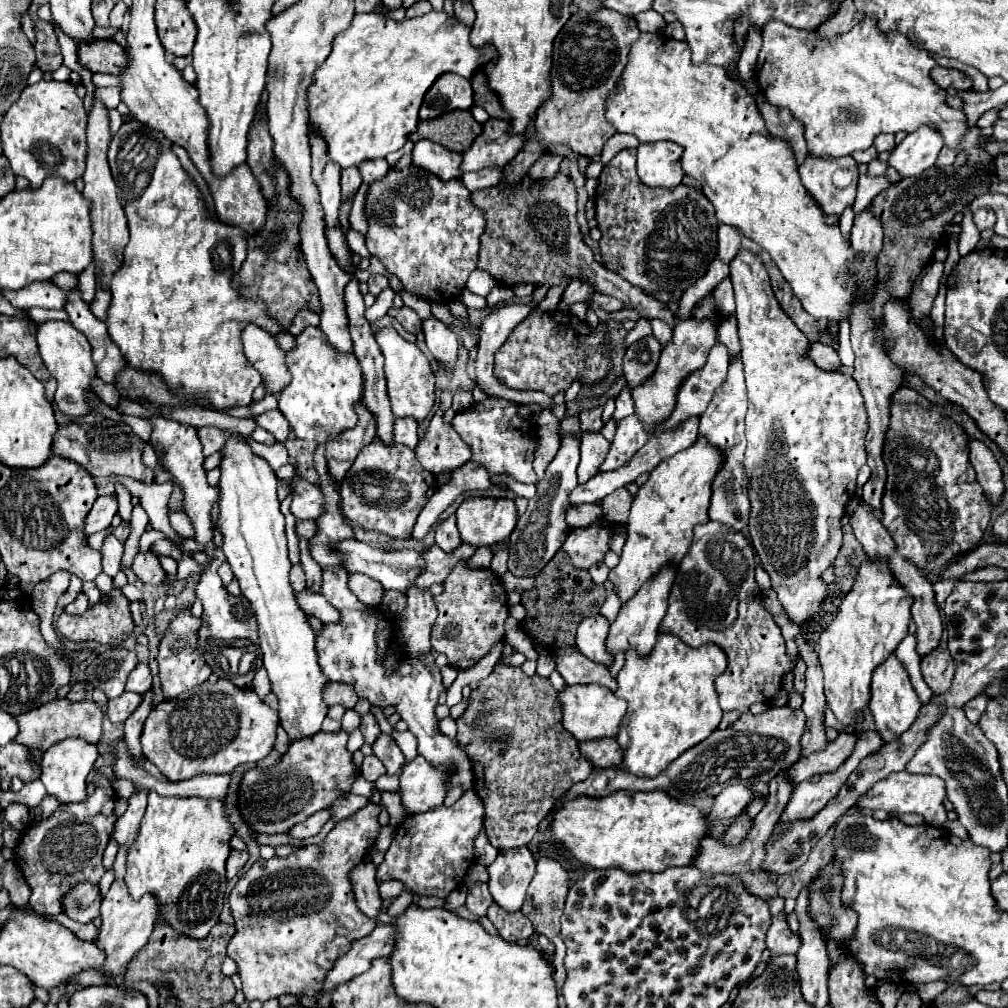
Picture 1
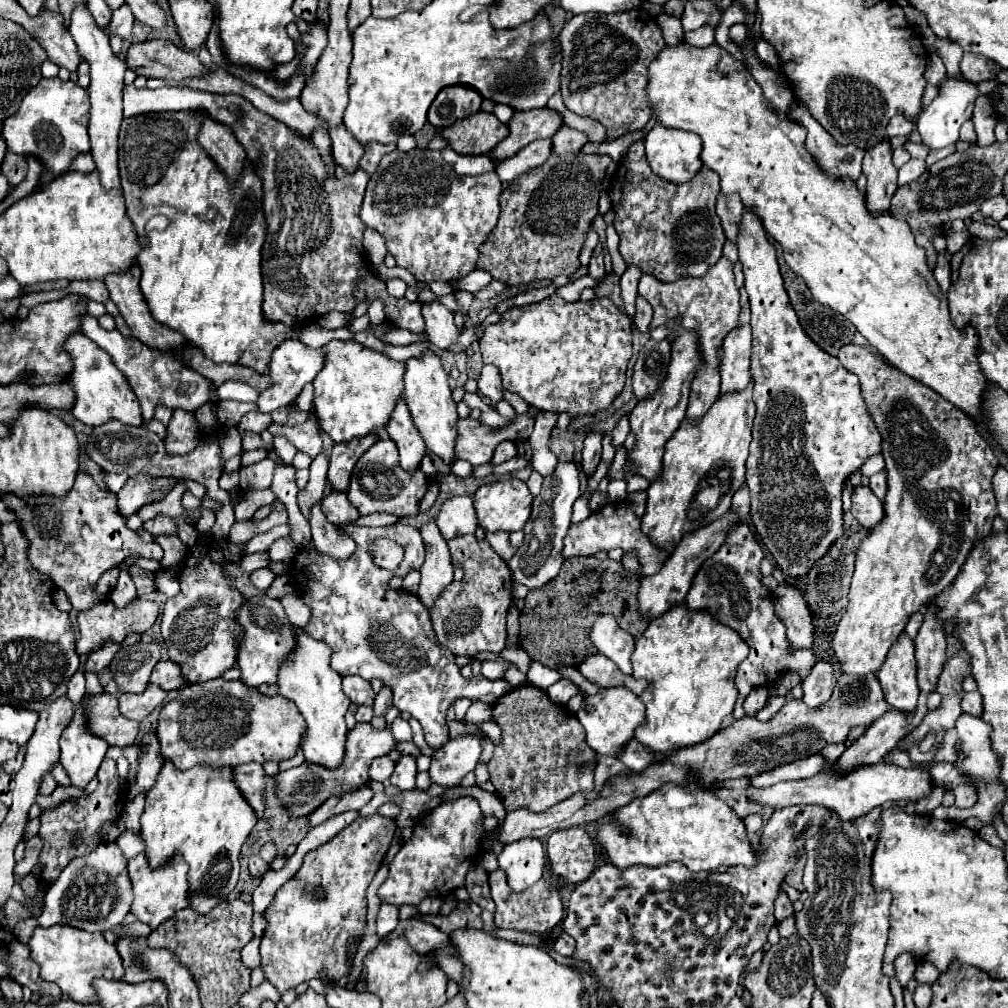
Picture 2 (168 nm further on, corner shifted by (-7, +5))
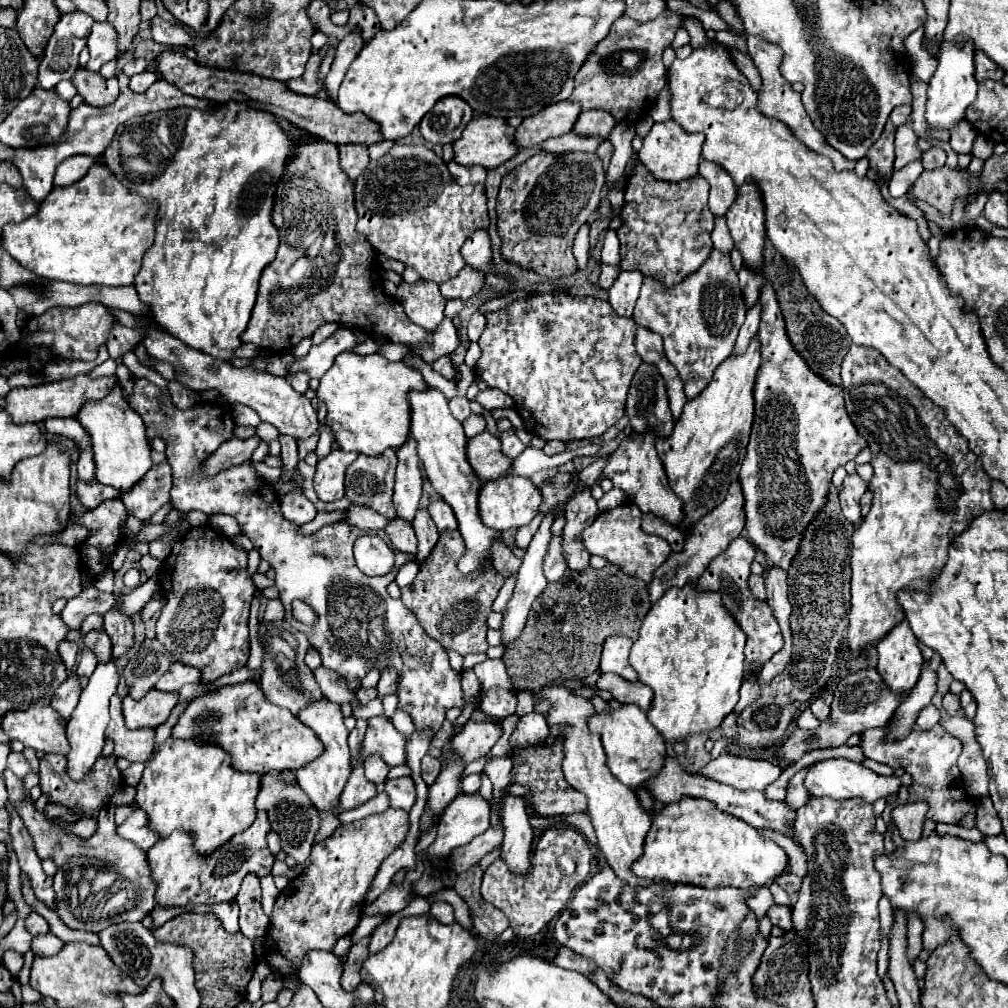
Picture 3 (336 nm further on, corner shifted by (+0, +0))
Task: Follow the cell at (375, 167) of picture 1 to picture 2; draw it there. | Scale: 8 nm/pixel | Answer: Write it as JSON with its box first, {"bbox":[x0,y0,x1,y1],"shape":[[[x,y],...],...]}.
{"bbox":[359,141,395,175],"shape":[[[371,141],[371,145],[365,145],[365,153],[363,153],[361,161],[359,161],[359,167],[361,167],[365,173],[371,175],[371,173],[377,169],[379,159],[381,159],[385,153],[393,151],[393,149],[395,149],[395,145],[379,145],[379,143]]]}

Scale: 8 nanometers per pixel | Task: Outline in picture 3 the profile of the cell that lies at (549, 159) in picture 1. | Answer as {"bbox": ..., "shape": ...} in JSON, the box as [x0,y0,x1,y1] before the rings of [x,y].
{"bbox":[572,110,616,138],"shape":[[[588,110],[582,112],[572,128],[574,134],[578,136],[596,136],[596,138],[606,138],[612,128],[616,126],[616,120],[604,112],[604,110]]]}

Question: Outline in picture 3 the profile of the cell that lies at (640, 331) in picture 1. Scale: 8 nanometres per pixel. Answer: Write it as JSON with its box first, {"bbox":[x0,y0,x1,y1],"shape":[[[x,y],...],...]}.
{"bbox":[712,218,734,252],"shape":[[[716,218],[716,228],[712,232],[712,242],[714,242],[716,250],[720,250],[720,252],[732,252],[734,244],[732,244],[732,238],[728,234],[728,226],[726,226],[724,218]]]}

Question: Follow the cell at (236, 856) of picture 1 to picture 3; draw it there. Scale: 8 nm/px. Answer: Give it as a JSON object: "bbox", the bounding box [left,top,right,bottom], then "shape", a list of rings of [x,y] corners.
{"bbox":[236,874,268,942],"shape":[[[246,874],[236,902],[240,906],[240,932],[256,942],[268,930],[268,916],[260,906],[260,878],[256,874]]]}

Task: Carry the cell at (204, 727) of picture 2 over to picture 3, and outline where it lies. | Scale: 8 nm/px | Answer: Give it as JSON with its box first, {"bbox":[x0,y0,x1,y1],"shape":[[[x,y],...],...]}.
{"bbox":[172,682,324,774],"shape":[[[254,682],[222,686],[210,694],[196,696],[180,714],[176,726],[172,728],[172,738],[216,744],[230,754],[234,770],[258,774],[272,770],[280,772],[286,768],[298,770],[324,750],[308,726],[304,726],[290,710],[270,704],[264,694],[260,694],[260,686]]]}

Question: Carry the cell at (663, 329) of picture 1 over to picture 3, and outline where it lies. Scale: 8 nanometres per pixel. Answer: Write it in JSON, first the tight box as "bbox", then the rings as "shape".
{"bbox":[608,270,644,316],"shape":[[[622,270],[620,276],[616,278],[614,286],[608,290],[610,292],[608,302],[612,304],[612,308],[618,316],[632,316],[642,280],[644,280],[644,276],[638,270],[632,270],[632,272]]]}

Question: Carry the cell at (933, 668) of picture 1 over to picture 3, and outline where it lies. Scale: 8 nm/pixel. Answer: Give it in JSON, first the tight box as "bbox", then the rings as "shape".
{"bbox":[942,692,964,716],"shape":[[[948,692],[948,694],[942,696],[942,708],[944,708],[950,716],[964,716],[958,702],[960,702],[960,698],[958,698],[956,694],[952,694],[952,692]]]}

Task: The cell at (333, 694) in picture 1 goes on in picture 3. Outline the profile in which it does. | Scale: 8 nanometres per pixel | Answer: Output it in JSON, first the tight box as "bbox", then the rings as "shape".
{"bbox":[354,688,376,704],"shape":[[[358,688],[358,690],[354,690],[354,698],[356,698],[356,702],[358,704],[368,704],[370,700],[374,700],[376,698],[376,688]]]}

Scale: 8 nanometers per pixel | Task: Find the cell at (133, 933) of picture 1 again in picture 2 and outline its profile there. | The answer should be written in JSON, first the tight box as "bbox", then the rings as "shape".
{"bbox":[129,853,187,929],"shape":[[[139,853],[129,861],[129,877],[133,883],[135,901],[131,905],[131,913],[139,917],[139,921],[149,923],[151,929],[167,921],[175,911],[187,907],[187,863],[181,857],[167,861],[163,869],[151,869],[147,865],[147,853]]]}

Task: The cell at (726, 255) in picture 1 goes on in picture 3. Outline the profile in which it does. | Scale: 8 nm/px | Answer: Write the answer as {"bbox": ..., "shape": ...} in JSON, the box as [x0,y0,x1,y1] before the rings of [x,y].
{"bbox":[700,160,736,218],"shape":[[[706,160],[700,162],[700,176],[704,176],[710,184],[710,200],[708,200],[710,212],[716,218],[724,216],[736,198],[736,186],[732,178],[720,166]]]}

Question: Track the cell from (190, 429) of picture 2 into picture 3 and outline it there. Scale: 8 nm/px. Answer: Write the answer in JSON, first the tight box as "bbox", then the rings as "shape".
{"bbox":[120,462,172,520],"shape":[[[168,462],[154,464],[132,490],[120,494],[126,512],[138,520],[148,520],[158,508],[170,502],[172,470]]]}

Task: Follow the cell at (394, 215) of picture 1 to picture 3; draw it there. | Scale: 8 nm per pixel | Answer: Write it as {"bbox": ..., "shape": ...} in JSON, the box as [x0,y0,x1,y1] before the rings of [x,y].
{"bbox":[356,144,490,282],"shape":[[[394,144],[394,148],[390,152],[386,152],[382,158],[374,160],[368,164],[368,170],[364,170],[364,174],[360,174],[360,178],[356,178],[356,212],[358,212],[358,230],[368,238],[368,242],[372,244],[372,248],[376,248],[380,254],[388,256],[388,258],[394,258],[394,260],[400,260],[406,268],[412,268],[416,270],[422,280],[428,280],[428,282],[446,282],[450,278],[454,278],[462,268],[464,268],[464,258],[462,258],[462,244],[474,234],[474,230],[488,230],[490,226],[490,216],[488,216],[488,208],[486,208],[486,190],[484,186],[476,184],[476,186],[460,186],[452,180],[444,160],[430,148],[424,148],[424,146],[406,146],[406,144]]]}

